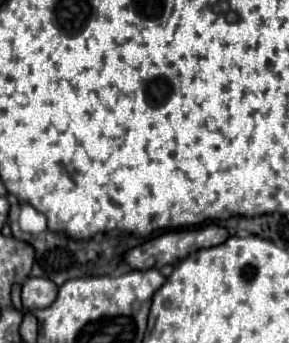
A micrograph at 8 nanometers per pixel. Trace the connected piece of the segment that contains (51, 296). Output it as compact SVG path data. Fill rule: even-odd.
M26 278L22 284L22 306L26 310L46 308L56 300L58 286L48 278Z

